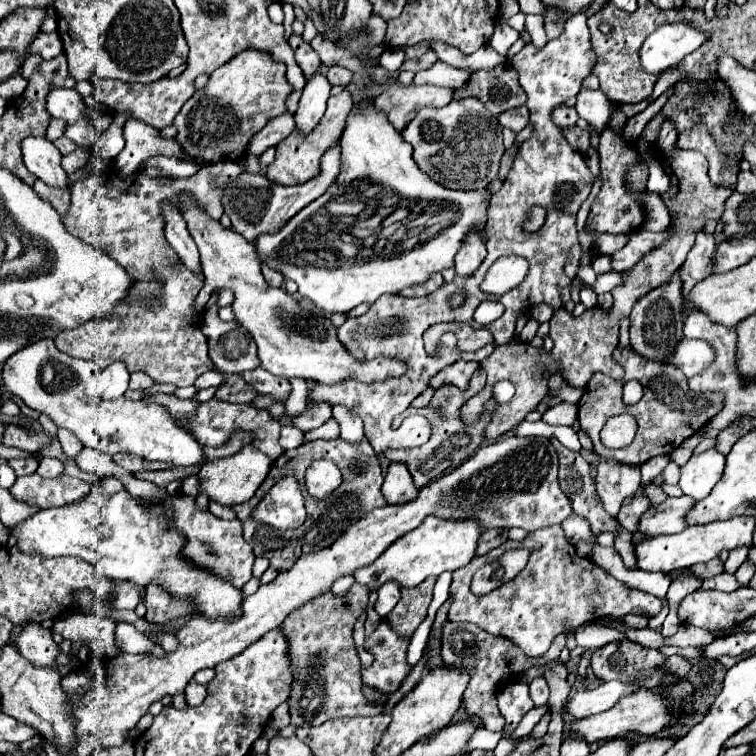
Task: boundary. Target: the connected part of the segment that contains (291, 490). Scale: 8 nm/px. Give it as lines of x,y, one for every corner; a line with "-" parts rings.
295,476
281,478
259,500
251,518
265,522
277,530
295,529
305,522
305,500

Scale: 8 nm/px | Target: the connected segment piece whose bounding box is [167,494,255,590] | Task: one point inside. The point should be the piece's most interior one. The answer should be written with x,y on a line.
216,544

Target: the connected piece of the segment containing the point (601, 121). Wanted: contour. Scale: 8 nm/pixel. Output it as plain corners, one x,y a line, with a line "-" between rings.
581,90
577,94
575,110
579,118
587,120
595,128
595,134
601,134
611,116
611,102
601,90

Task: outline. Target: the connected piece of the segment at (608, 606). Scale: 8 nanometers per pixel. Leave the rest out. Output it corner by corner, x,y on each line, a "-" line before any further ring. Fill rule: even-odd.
549,526
531,532
523,542
507,540
499,548
483,556
475,556
465,568
453,572
449,594
453,596
449,620
473,622
493,636
511,638
527,656
545,654
553,638
565,628
577,628
579,624
595,622
599,618
619,618
637,608
649,616
657,616
661,610
661,600
653,594
633,590
601,570
589,558
577,556
575,546
565,540
561,526
-
513,548
525,548
531,552
527,566
513,580
501,584
489,594
475,596
469,590
475,570
487,564
495,564
507,550

